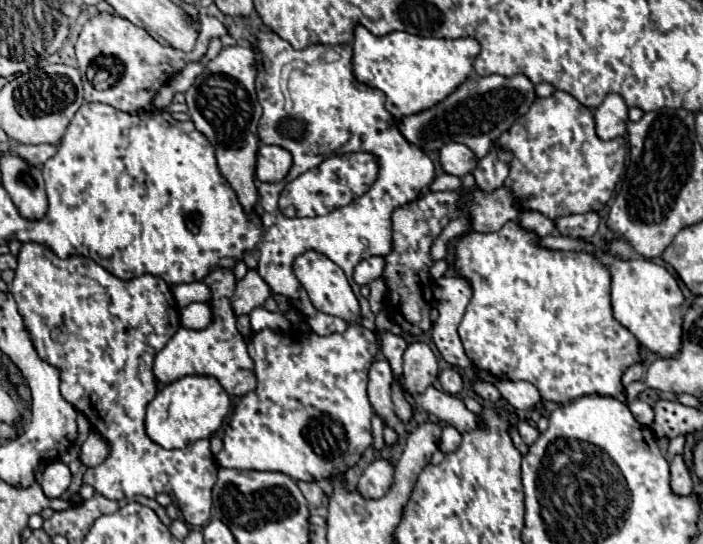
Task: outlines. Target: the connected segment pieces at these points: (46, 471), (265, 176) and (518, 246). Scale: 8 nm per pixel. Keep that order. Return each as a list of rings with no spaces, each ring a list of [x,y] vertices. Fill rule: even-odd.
[[[50,461],[44,469],[42,469],[42,479],[40,479],[40,487],[44,491],[46,497],[60,497],[68,485],[70,485],[70,469],[60,461]]]
[[[260,145],[256,161],[256,177],[262,183],[282,181],[292,167],[292,155],[276,145]]]
[[[508,221],[496,233],[472,233],[454,243],[454,267],[472,287],[472,299],[466,307],[458,335],[464,351],[480,371],[496,379],[530,381],[538,387],[542,399],[570,403],[584,395],[616,397],[624,391],[620,379],[626,367],[640,363],[636,337],[622,327],[610,307],[610,273],[590,253],[554,251],[538,245],[538,235],[526,231],[518,221]]]

